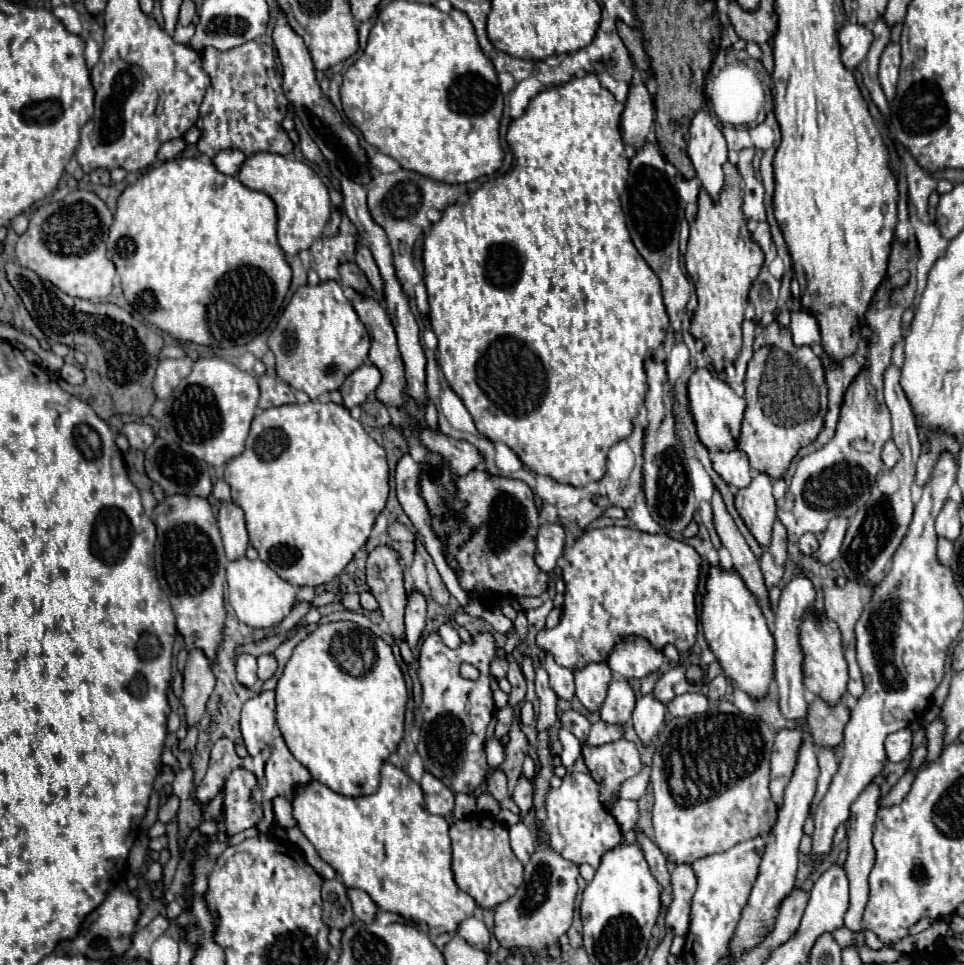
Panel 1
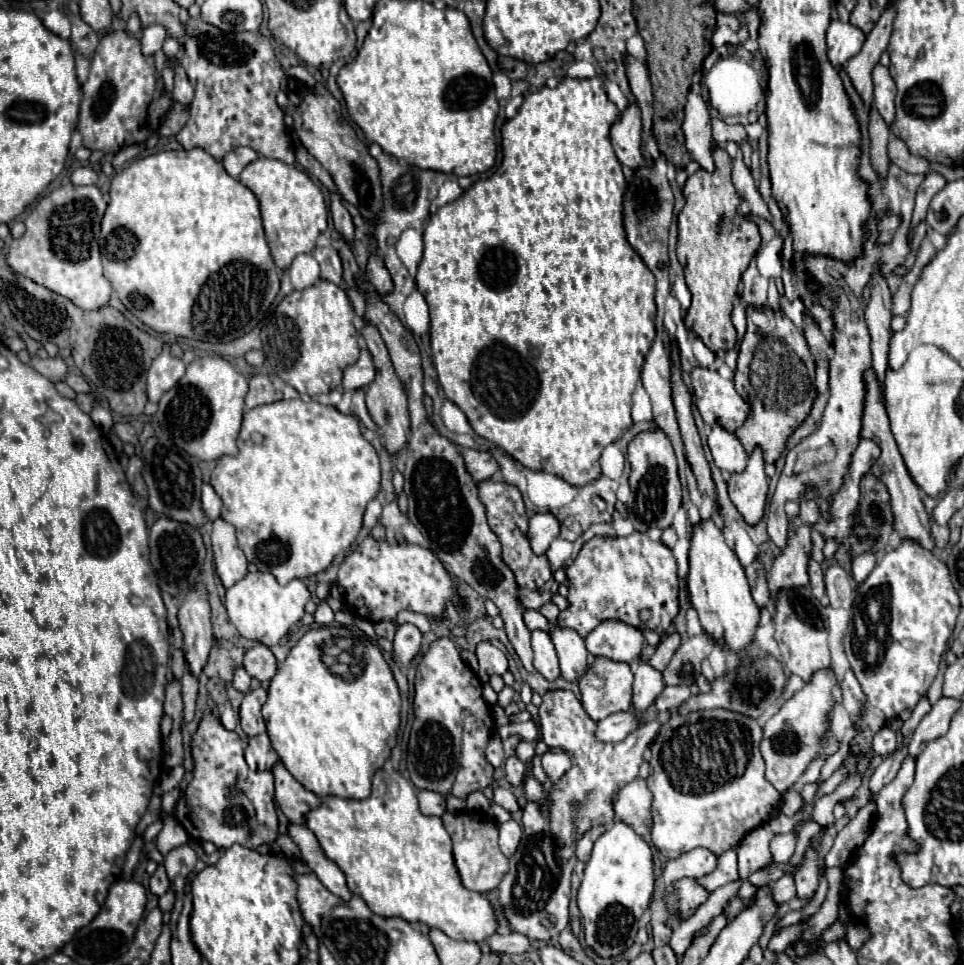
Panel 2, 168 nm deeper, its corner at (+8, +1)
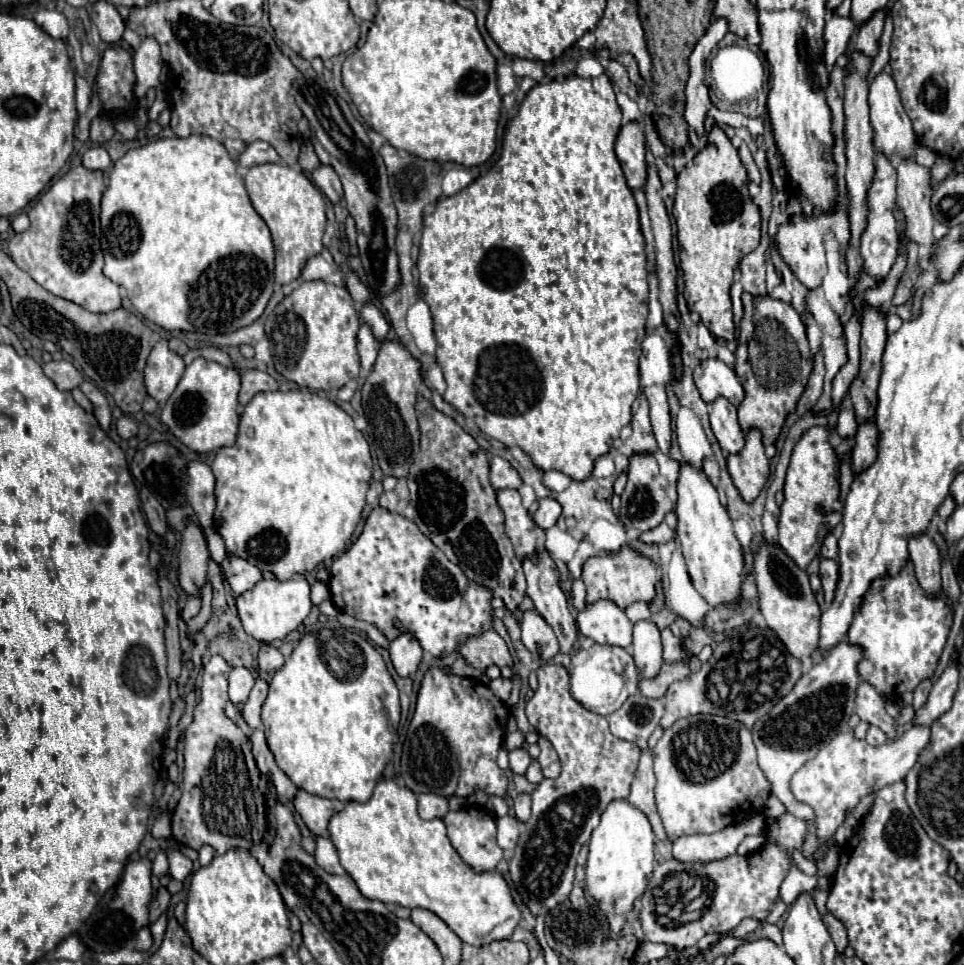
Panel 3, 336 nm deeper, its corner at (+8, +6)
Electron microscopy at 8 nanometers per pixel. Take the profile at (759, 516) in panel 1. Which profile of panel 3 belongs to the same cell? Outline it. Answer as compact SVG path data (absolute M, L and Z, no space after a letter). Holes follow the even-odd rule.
M757 429L747 431L745 447L739 453L727 457L727 469L741 497L751 503L769 477L769 459L765 455L761 433Z

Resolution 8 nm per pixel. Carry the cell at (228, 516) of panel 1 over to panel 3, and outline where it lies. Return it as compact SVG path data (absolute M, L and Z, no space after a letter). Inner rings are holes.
M227 557L225 563L221 565L221 569L223 569L227 583L235 591L235 595L241 595L241 593L253 589L261 581L261 571L257 567L253 567L251 563L247 563L245 559Z

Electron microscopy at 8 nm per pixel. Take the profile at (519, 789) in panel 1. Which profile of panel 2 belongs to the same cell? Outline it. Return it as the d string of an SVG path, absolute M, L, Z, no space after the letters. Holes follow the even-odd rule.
M511 756L505 760L505 778L511 786L523 784L523 774L525 774L525 764L519 758Z

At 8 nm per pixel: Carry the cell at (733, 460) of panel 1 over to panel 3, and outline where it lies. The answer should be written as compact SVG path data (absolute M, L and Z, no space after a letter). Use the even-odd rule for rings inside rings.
M717 397L711 403L709 417L711 417L713 433L715 433L721 449L727 455L733 455L733 453L741 451L741 447L745 445L745 437L743 437L743 431L741 431L739 423L737 423L735 405L729 403L725 397Z

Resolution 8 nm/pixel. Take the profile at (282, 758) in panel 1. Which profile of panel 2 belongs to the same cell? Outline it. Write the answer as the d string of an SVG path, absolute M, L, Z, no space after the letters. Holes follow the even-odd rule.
M281 760L275 762L271 772L275 778L275 800L279 808L289 820L293 820L295 824L303 824L305 812L321 804L321 798L317 798L311 790L297 782L291 772L281 764Z

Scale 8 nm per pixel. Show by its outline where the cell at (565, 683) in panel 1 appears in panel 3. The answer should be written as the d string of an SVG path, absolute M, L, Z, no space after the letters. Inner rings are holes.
M537 611L523 613L521 639L525 647L539 659L553 659L559 653L559 643L551 625Z

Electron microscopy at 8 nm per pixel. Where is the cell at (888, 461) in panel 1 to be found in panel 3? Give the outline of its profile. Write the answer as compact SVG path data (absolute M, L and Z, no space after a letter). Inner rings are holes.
M865 421L857 427L855 445L853 445L853 469L855 473L865 471L869 463L877 457L877 427L875 421Z

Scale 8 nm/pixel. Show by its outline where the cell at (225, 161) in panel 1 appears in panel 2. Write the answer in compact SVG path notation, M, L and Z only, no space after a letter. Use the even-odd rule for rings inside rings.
M239 146L239 148L231 150L231 152L227 152L227 154L221 158L221 164L223 164L223 168L227 170L227 174L231 174L233 178L237 178L237 176L241 174L241 170L243 170L249 162L253 162L255 158L259 158L257 152L253 152L251 148Z

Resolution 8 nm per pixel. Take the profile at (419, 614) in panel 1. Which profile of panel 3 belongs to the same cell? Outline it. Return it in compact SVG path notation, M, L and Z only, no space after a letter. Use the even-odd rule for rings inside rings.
M407 633L399 635L395 641L389 643L389 653L391 653L391 661L393 661L393 667L399 677L415 675L415 671L421 663L421 657L423 657L423 651L421 651L421 645L417 643L417 639L413 639Z

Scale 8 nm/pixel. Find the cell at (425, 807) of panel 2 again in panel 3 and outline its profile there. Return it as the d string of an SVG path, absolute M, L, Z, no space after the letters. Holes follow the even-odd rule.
M425 793L419 795L419 817L421 819L437 819L437 817L445 817L449 811L449 803L445 797L441 795L433 795L433 793Z

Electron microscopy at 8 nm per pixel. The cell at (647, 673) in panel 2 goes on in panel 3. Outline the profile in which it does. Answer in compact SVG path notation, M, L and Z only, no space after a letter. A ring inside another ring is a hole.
M651 619L637 621L633 627L633 659L639 667L641 677L651 679L661 669L663 647L659 627Z

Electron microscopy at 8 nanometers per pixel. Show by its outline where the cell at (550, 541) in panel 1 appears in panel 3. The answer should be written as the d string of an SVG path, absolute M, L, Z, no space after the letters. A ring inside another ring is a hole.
M547 497L547 499L537 499L531 507L529 507L529 515L533 517L533 521L543 527L543 529L549 529L557 523L559 515L561 515L561 505Z

